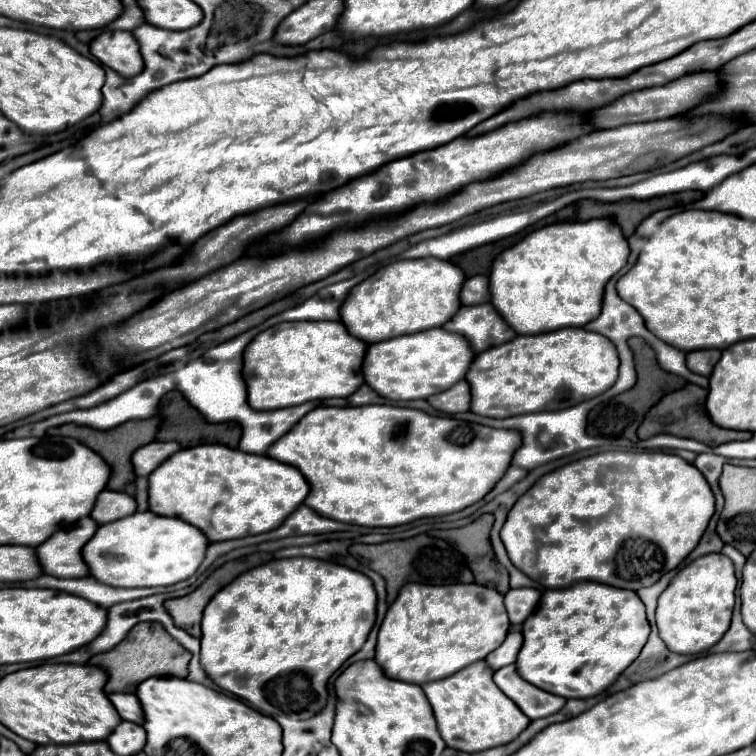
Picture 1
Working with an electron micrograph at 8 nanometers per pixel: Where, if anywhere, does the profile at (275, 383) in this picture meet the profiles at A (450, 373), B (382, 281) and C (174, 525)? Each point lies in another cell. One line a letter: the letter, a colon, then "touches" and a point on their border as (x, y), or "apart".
A: touches (360, 364)
B: touches (351, 334)
C: apart

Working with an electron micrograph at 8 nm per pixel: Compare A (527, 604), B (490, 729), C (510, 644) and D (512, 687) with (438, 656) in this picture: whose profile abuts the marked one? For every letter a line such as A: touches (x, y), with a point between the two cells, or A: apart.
A: touches (506, 609)
B: touches (453, 673)
C: touches (497, 646)
D: apart

